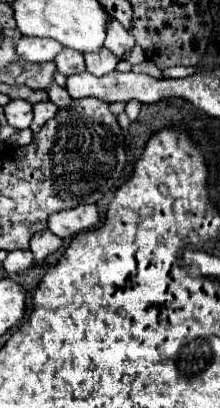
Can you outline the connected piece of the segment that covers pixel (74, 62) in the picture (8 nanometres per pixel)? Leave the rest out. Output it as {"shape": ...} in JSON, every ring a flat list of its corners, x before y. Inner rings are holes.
{"shape":[[63,48,55,60,57,64,57,70,65,76,71,76,71,74,77,74,77,72,83,72,85,70,85,60,83,60,83,54,81,52,75,52,71,48]]}

